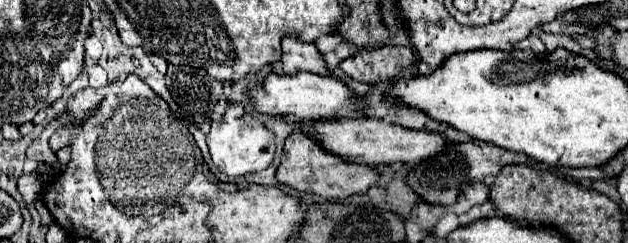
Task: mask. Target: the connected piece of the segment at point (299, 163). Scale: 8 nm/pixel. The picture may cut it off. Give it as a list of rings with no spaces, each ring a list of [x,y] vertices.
[[[292,131],[292,135],[286,139],[282,163],[276,171],[276,179],[282,185],[294,187],[298,191],[314,193],[328,201],[336,201],[336,199],[346,199],[354,193],[368,191],[368,187],[372,187],[378,181],[378,171],[368,165],[354,165],[336,155],[330,155],[304,131]]]

